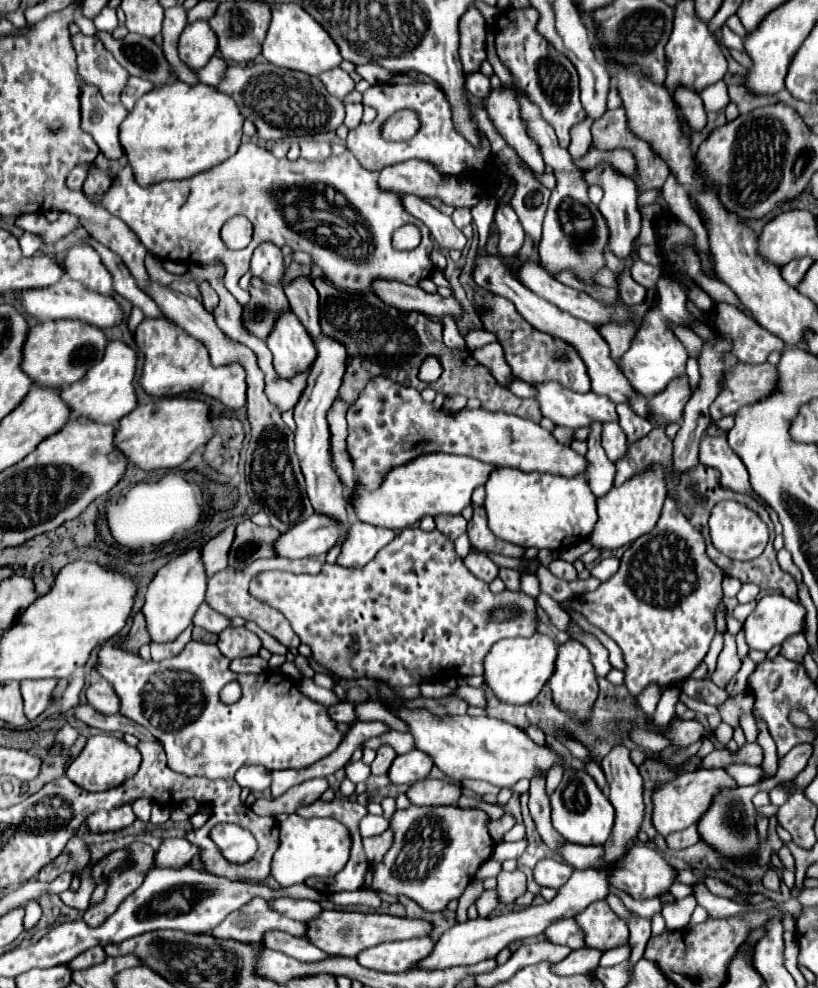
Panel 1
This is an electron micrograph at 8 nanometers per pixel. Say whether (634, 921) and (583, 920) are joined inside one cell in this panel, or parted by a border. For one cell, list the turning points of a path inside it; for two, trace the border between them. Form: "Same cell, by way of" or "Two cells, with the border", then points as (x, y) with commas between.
Two cells, with the border (606, 900), (609, 907), (621, 919), (626, 921), (626, 926), (630, 931), (628, 942)

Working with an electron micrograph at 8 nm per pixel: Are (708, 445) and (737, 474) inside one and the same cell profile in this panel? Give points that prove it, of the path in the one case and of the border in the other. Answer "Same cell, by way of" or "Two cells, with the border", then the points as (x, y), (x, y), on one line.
Same cell, by way of (712, 459), (734, 471)

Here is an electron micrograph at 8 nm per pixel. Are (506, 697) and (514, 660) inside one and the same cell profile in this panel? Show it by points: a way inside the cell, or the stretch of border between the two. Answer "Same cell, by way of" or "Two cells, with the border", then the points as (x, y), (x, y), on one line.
Same cell, by way of (510, 679)

